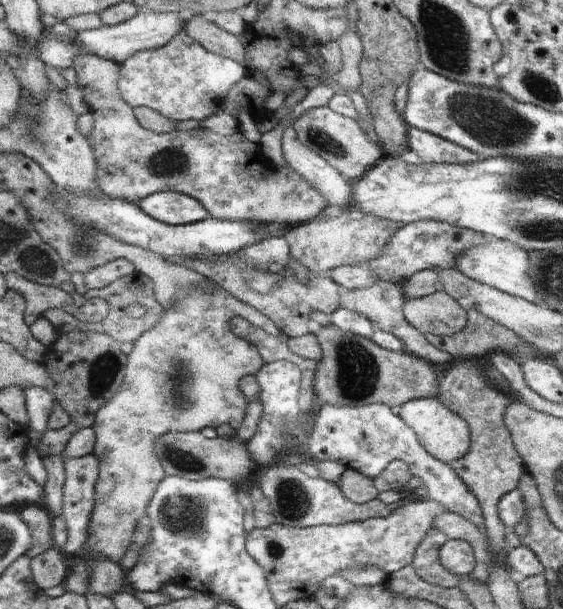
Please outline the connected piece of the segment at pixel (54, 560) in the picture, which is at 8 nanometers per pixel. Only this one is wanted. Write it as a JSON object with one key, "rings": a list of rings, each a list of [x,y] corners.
{"rings":[[[50,547],[31,560],[30,569],[33,571],[34,580],[43,590],[63,585],[66,580],[64,557],[58,547]]]}

